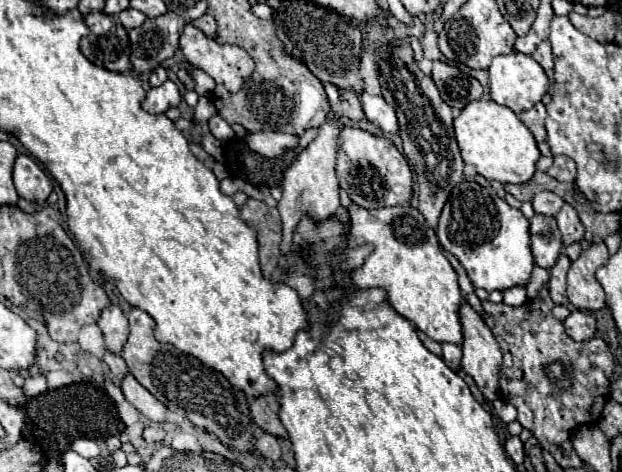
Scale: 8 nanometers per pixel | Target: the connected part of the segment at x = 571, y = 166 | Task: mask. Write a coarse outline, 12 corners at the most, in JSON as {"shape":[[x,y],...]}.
{"shape":[[555,156],[547,174],[559,182],[573,182],[577,166],[567,156]]}

